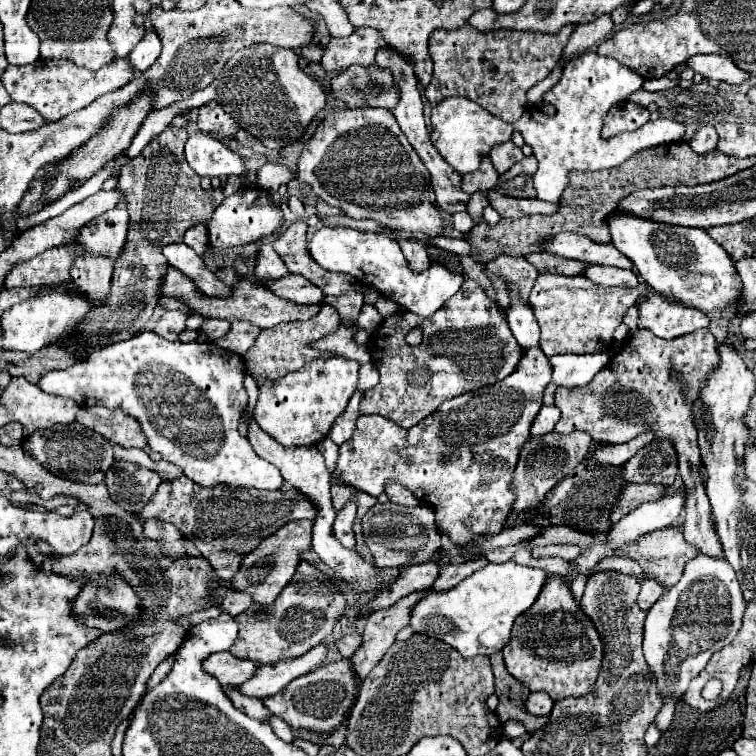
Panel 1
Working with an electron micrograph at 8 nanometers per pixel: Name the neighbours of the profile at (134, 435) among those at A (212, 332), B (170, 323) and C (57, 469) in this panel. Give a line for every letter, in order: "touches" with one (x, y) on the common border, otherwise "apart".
A: apart
B: apart
C: touches (93, 430)

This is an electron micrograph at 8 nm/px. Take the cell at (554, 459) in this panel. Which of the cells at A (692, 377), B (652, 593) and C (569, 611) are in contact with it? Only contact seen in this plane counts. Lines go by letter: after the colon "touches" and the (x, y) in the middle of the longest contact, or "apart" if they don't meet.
A: touches (577, 430)
B: apart
C: apart

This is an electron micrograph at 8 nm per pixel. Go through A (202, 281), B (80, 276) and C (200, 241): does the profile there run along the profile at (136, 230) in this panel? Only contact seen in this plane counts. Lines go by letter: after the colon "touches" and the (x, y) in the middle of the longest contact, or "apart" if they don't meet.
A: touches (167, 245)
B: touches (110, 283)
C: touches (191, 227)

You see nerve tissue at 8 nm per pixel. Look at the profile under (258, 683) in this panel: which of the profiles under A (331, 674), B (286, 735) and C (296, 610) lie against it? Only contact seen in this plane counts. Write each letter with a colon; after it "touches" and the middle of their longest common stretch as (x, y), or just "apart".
A: touches (293, 679)
B: apart
C: touches (292, 658)

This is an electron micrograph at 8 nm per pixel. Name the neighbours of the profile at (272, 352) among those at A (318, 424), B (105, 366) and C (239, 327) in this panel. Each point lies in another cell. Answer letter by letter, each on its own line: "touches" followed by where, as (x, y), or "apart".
A: touches (299, 369)
B: touches (244, 362)
C: touches (253, 343)

